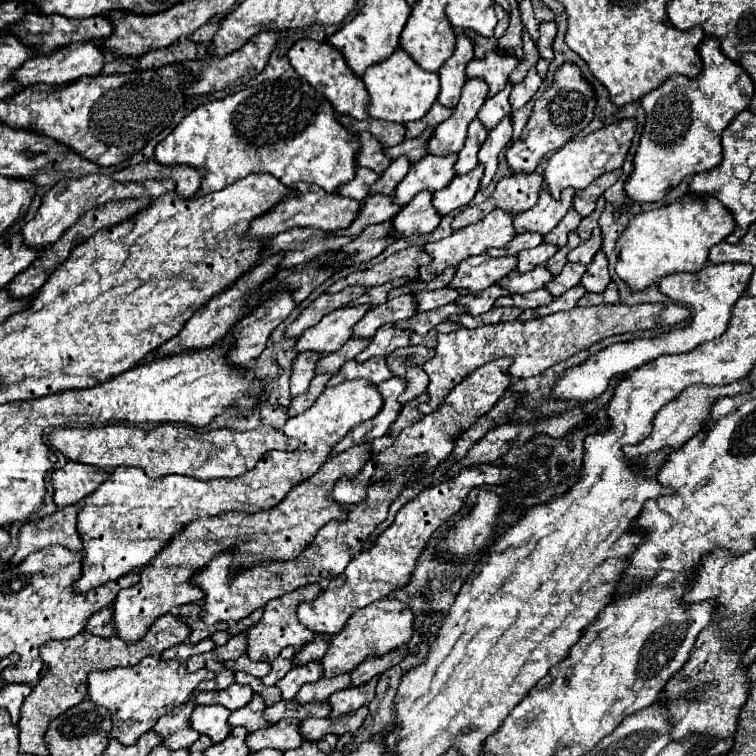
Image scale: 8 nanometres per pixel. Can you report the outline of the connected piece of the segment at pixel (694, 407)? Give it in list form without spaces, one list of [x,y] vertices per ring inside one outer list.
[[[746,379],[730,383],[728,387],[704,387],[704,385],[692,385],[692,387],[688,387],[678,399],[674,399],[672,403],[668,403],[666,407],[662,407],[658,411],[658,415],[654,419],[654,431],[650,433],[650,437],[644,439],[644,441],[640,441],[640,443],[636,443],[636,445],[626,445],[624,453],[628,455],[628,459],[640,461],[642,455],[648,455],[648,453],[652,453],[656,449],[662,449],[662,447],[668,447],[668,445],[670,447],[684,445],[692,435],[696,435],[704,427],[704,423],[708,419],[708,413],[710,413],[710,407],[714,405],[714,401],[718,397],[736,395],[738,391],[748,391],[748,389],[750,387],[748,387]]]

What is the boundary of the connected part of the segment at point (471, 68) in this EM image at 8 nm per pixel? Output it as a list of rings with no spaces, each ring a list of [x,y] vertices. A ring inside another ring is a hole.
[[[490,51],[484,59],[472,59],[466,67],[468,79],[482,79],[488,85],[488,97],[494,97],[508,83],[510,73],[516,69],[518,59],[512,55],[498,55]]]

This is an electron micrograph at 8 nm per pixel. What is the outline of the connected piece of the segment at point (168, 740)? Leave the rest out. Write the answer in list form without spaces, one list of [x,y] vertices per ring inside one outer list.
[[[186,703],[182,707],[178,707],[172,715],[164,715],[156,725],[154,725],[154,733],[158,733],[162,737],[162,745],[176,751],[176,749],[188,749],[200,735],[188,725],[190,721],[190,713],[192,713],[194,705]]]

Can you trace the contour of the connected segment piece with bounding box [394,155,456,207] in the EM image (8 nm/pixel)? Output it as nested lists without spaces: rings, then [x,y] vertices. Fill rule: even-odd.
[[[456,155],[422,157],[418,163],[410,167],[408,175],[398,183],[394,191],[394,203],[404,207],[414,199],[414,195],[418,195],[424,189],[432,193],[444,189],[454,177],[454,163],[456,163]]]

